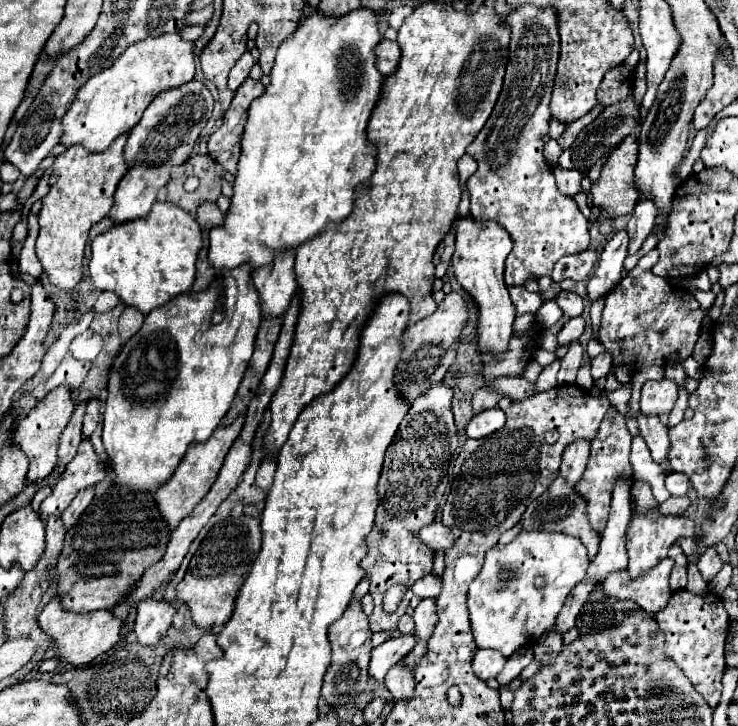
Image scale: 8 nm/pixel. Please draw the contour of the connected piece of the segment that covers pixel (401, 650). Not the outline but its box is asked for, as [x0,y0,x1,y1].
[369,633,415,685]

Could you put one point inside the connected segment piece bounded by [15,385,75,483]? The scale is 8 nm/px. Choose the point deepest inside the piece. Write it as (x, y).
(38, 434)

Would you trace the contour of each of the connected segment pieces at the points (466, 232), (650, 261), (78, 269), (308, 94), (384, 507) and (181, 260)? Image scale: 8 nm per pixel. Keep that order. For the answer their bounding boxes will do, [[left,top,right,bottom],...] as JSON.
[[453,213,517,355],[601,249,709,371],[37,135,129,289],[209,7,385,275],[363,383,459,631],[89,201,203,315]]

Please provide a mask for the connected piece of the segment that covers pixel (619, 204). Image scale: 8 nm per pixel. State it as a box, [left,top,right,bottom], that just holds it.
[591,133,639,219]

